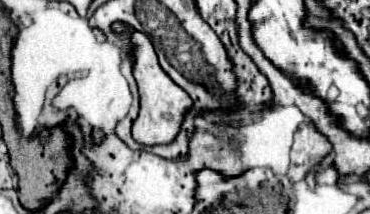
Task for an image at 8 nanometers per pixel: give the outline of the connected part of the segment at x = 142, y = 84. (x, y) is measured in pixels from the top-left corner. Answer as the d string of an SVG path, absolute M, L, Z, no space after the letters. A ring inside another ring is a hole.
M115 22L111 26L113 32L117 34L129 34L131 44L135 44L135 68L133 68L133 76L137 80L139 86L139 96L141 96L141 110L139 110L139 118L133 124L133 138L143 144L143 146L155 146L155 144L171 144L171 140L175 140L175 136L179 134L179 128L183 124L183 116L191 110L193 100L189 98L189 94L179 88L169 76L167 72L159 66L157 62L157 54L153 50L151 40L139 32L133 30L131 26L123 24L123 22Z

